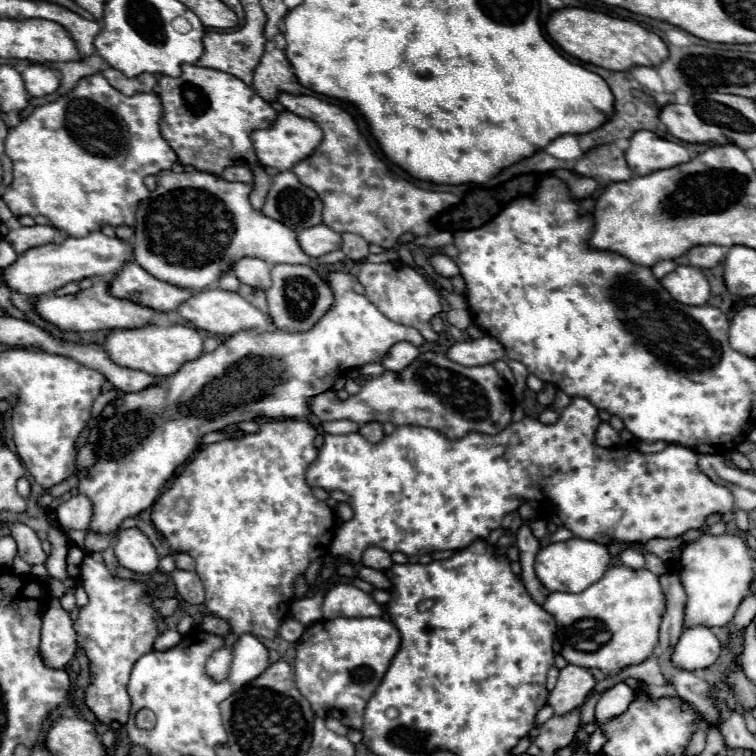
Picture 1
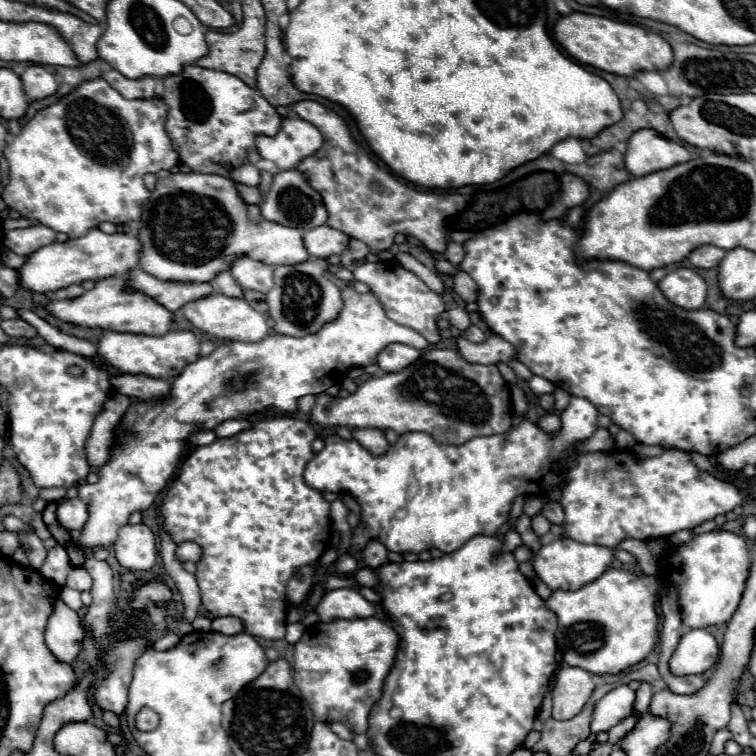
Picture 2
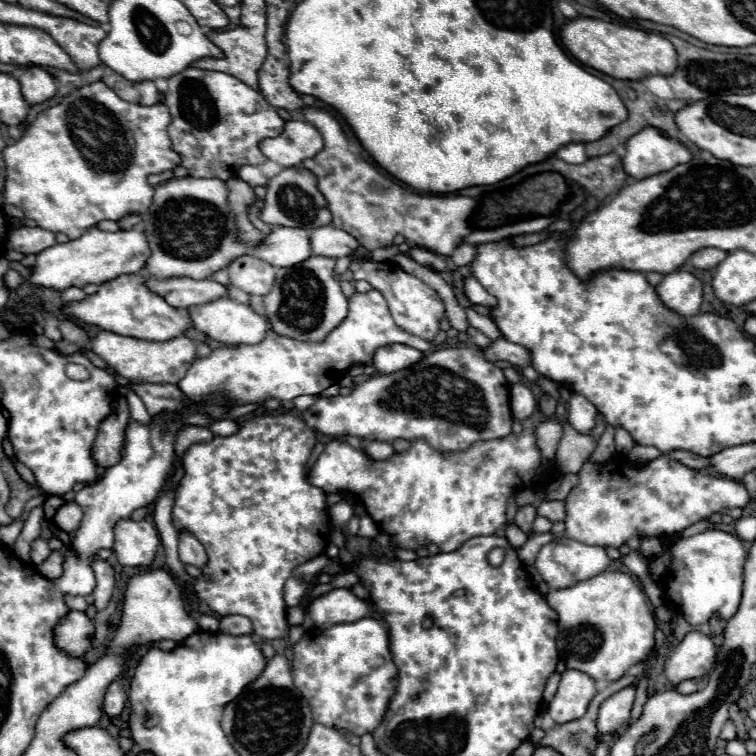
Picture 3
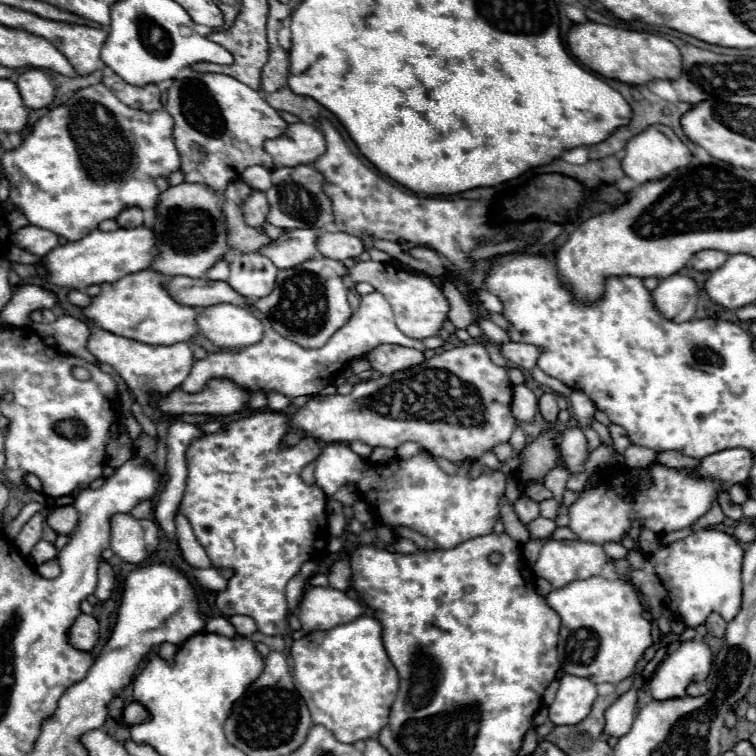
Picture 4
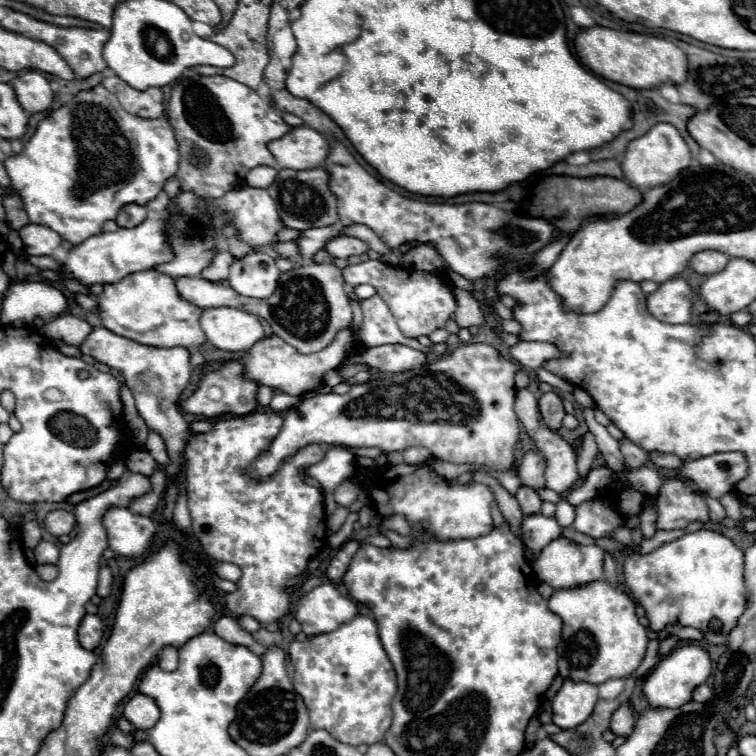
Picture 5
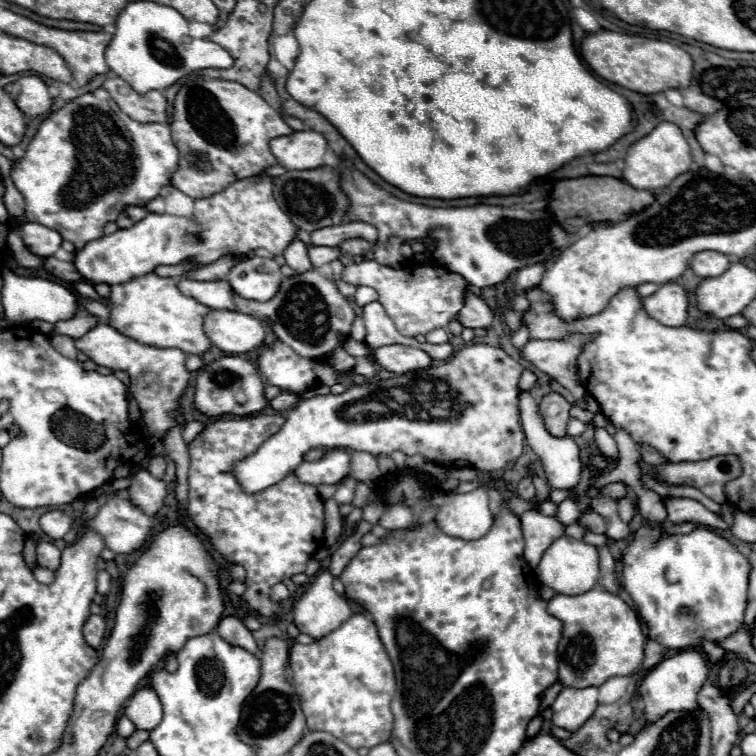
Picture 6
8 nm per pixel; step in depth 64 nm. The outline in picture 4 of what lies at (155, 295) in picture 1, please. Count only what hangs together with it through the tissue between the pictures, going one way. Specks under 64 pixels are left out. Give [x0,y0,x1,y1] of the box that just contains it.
[166,276,248,306]

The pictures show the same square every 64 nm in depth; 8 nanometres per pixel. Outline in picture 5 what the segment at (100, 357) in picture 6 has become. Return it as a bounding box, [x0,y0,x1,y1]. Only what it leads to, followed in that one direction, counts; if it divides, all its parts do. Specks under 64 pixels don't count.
[80,326,192,476]

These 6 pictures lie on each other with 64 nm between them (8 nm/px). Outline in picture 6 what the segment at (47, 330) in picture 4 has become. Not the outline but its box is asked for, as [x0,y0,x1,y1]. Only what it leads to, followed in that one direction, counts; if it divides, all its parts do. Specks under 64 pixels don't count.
[56,312,98,338]

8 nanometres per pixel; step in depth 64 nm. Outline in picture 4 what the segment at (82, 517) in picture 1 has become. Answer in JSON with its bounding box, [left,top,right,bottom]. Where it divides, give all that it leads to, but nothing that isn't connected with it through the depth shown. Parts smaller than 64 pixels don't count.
[46,506,78,534]

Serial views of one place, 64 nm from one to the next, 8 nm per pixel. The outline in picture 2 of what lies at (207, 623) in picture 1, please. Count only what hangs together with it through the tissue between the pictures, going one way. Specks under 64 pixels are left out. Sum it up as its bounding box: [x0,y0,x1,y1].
[212,616,244,636]

